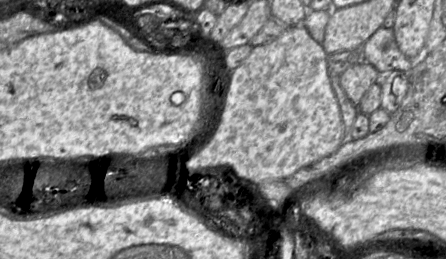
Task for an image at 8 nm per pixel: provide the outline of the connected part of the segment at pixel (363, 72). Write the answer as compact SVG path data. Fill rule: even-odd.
M367 62L354 65L340 75L343 90L356 106L371 85L377 82L379 82L379 72Z

